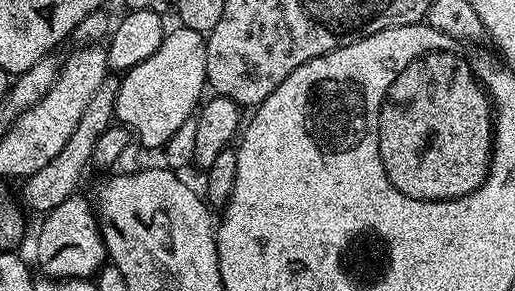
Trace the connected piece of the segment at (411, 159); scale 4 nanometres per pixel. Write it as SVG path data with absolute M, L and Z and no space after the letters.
M427 51L400 70L392 83L392 99L384 107L384 135L380 135L378 145L386 177L394 189L415 199L457 199L474 193L488 180L494 112L480 84L477 72L475 75L456 51Z

